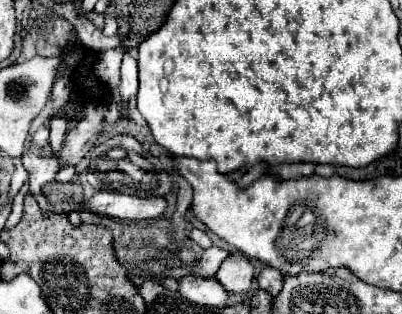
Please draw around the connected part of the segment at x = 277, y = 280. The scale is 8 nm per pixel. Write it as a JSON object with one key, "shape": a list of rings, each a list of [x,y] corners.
{"shape":[[[263,267],[263,271],[261,271],[259,277],[257,277],[257,283],[259,283],[259,287],[265,289],[267,293],[277,295],[279,289],[281,289],[281,285],[283,285],[283,275],[281,275],[281,271],[277,271],[277,269],[273,269],[273,267]]]}

